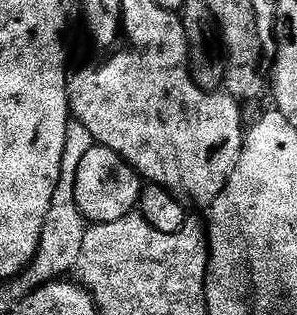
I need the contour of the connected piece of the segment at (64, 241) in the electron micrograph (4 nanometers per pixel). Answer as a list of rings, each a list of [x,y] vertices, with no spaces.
[[[72,119],[68,123],[67,137],[65,138],[65,154],[61,162],[61,174],[55,187],[47,221],[43,227],[39,249],[31,260],[31,265],[23,269],[17,277],[18,283],[24,289],[34,290],[41,287],[42,284],[52,283],[56,278],[66,277],[75,271],[77,257],[81,255],[81,246],[85,243],[85,234],[89,227],[88,220],[81,214],[81,210],[75,201],[77,166],[81,166],[81,158],[85,158],[85,154],[89,154],[89,150],[95,147],[95,145],[93,134],[89,134],[89,130],[85,130],[85,126],[81,121]]]

